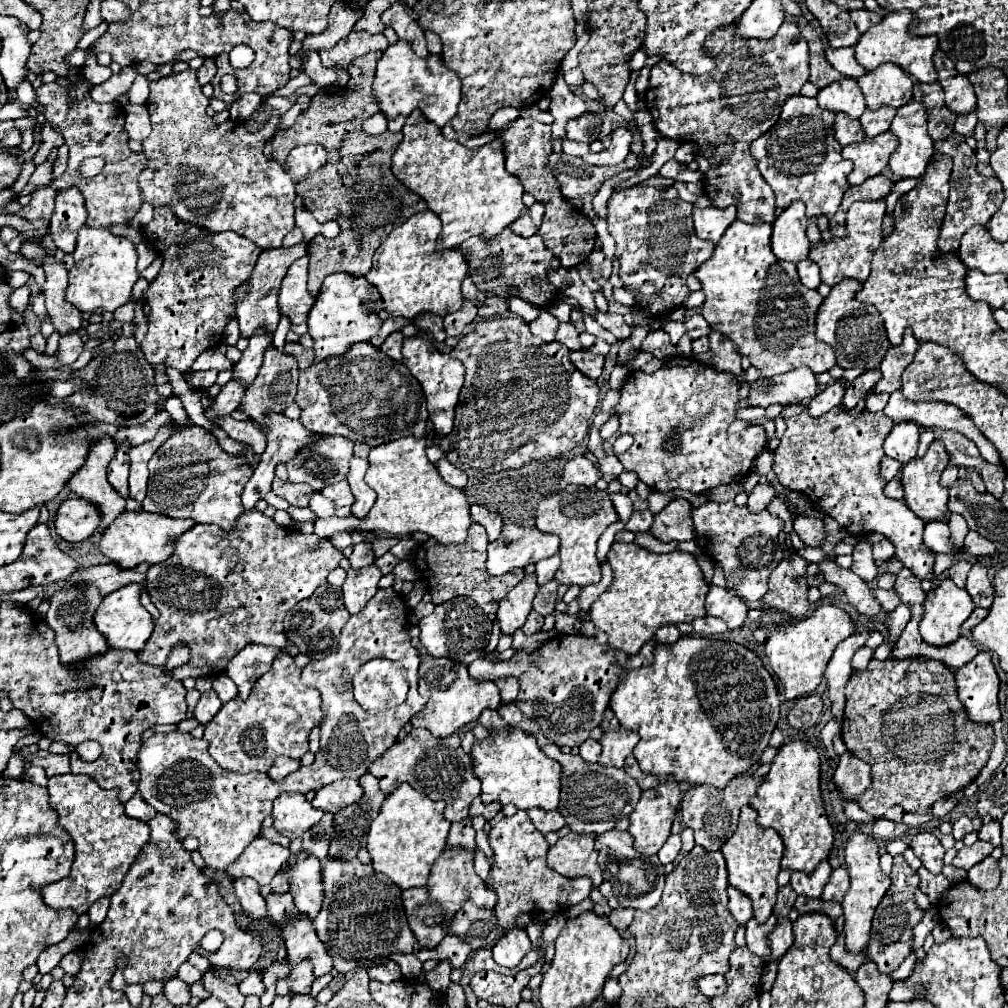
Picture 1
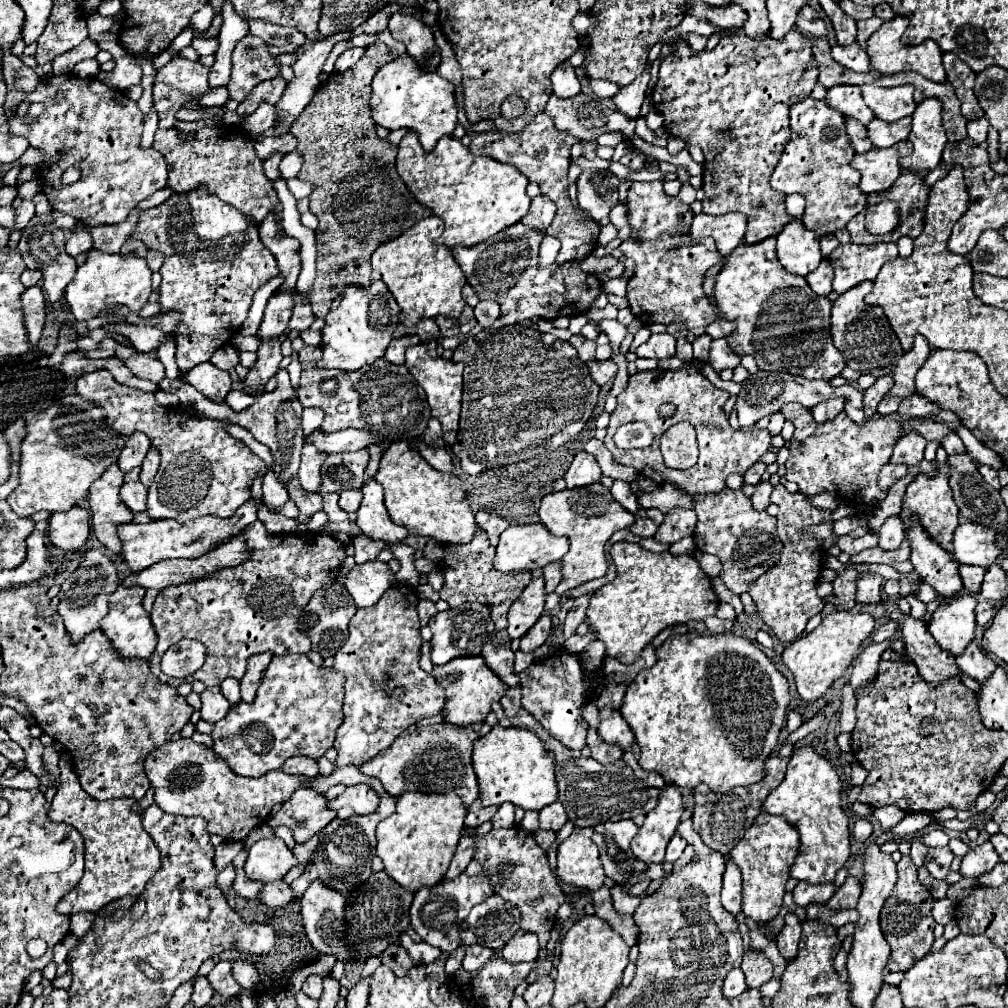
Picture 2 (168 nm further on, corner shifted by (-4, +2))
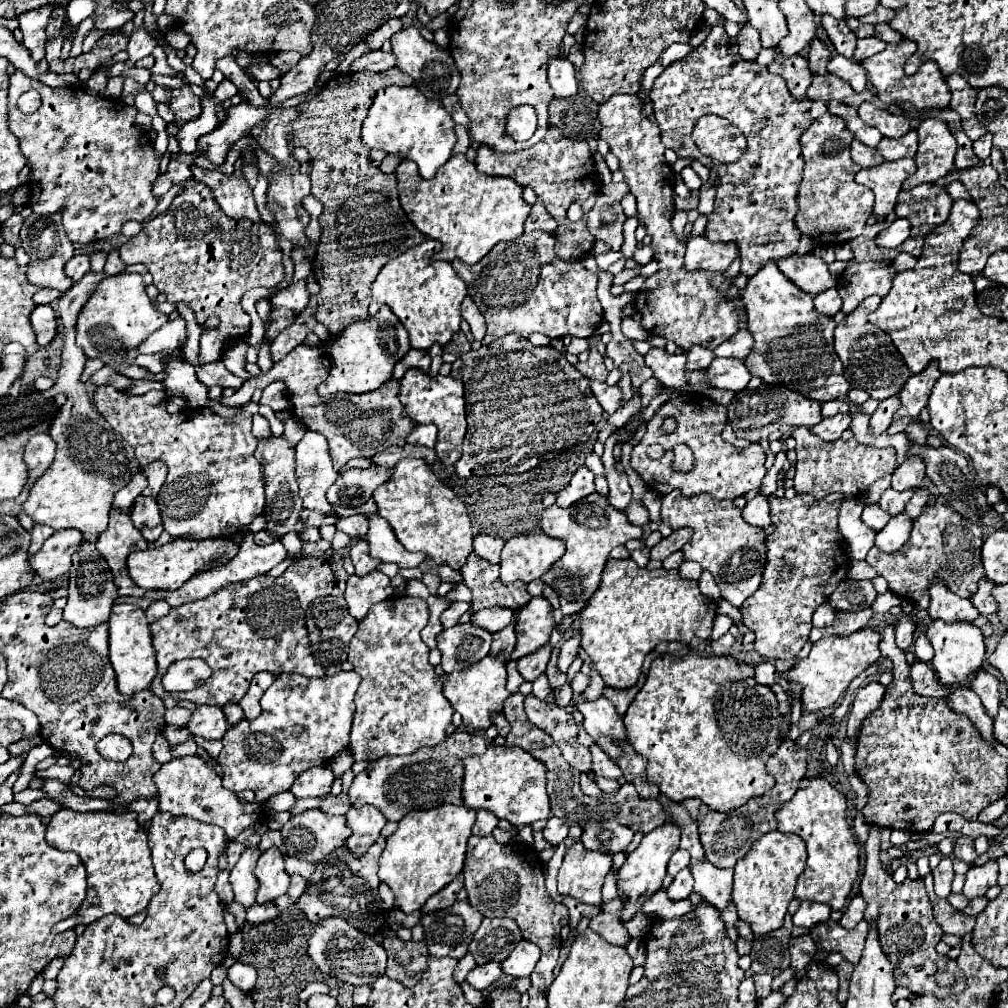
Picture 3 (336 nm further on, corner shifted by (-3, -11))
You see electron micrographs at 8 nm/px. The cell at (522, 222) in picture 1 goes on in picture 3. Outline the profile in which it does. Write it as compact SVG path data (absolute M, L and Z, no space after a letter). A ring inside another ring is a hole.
M537 199L535 205L531 205L531 213L525 221L525 233L537 231L537 229L549 231L549 233L555 233L555 229L557 229L557 221L547 213L545 205L539 199Z

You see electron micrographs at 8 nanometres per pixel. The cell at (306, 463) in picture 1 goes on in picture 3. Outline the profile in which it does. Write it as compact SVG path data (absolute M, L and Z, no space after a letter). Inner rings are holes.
M369 467L369 469L349 469L339 473L337 481L327 491L327 501L333 505L359 507L363 505L373 491L387 483L393 475L393 467Z

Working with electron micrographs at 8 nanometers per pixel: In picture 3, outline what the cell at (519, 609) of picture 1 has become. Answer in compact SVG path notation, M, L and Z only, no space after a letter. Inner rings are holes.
M533 597L519 613L519 621L515 625L517 645L511 653L511 659L517 661L547 645L553 627L555 621L551 605L543 597Z

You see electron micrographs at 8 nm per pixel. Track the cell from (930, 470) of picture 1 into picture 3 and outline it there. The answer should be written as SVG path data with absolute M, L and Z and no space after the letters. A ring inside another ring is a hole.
M949 505L925 507L923 515L915 519L909 541L897 549L895 553L883 553L873 547L869 551L869 559L865 559L871 567L879 571L881 577L887 579L889 589L915 603L919 609L929 607L929 587L935 581L945 581L945 585L959 597L971 599L979 581L983 579L983 565L979 565L979 553L983 545L983 529L977 523L953 513Z

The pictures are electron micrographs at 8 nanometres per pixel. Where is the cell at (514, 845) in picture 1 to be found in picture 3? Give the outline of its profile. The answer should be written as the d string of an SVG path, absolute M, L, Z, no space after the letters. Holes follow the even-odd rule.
M471 837L467 845L465 859L465 889L469 893L469 903L483 917L509 917L513 919L523 939L535 943L541 949L541 959L531 973L531 985L545 991L553 983L553 969L559 959L561 929L569 923L569 911L563 903L553 901L545 891L545 875L537 871L537 853L519 841L501 845L493 837Z

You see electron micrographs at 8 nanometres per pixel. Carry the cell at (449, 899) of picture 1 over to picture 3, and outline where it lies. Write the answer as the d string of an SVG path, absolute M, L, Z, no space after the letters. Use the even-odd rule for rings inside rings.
M455 901L455 905L443 911L423 915L421 923L425 927L429 953L433 957L465 957L471 937L479 929L481 921L483 915L479 915L467 901Z

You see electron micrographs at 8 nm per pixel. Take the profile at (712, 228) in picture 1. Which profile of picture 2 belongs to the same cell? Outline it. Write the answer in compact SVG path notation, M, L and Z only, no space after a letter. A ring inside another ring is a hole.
M728 212L724 216L708 216L698 214L694 216L690 234L692 238L710 236L716 240L716 248L722 256L730 254L744 238L746 232L746 216L740 212Z

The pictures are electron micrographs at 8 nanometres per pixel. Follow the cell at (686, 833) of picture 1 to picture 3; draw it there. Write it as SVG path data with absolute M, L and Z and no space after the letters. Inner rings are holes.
M685 867L683 871L679 871L671 883L671 887L667 889L667 897L671 901L681 901L681 899L689 899L689 895L693 893L693 877L689 867Z

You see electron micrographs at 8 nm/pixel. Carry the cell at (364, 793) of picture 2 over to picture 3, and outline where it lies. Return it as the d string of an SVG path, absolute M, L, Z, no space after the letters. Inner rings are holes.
M351 807L347 813L347 825L351 827L353 835L347 839L347 849L355 857L363 855L379 839L385 823L387 819L383 817L383 813L379 813L377 807Z

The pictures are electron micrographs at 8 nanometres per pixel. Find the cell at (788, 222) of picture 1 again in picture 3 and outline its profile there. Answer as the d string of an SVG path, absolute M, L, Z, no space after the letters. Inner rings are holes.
M791 255L777 263L779 271L795 283L801 291L809 295L823 293L837 285L835 277L829 273L827 263L815 255Z

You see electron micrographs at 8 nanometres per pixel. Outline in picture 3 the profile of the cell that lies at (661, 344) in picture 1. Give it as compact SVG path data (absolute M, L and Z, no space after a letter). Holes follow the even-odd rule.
M651 347L645 355L645 365L653 371L655 379L669 389L685 389L685 355L681 351L669 355L665 349Z

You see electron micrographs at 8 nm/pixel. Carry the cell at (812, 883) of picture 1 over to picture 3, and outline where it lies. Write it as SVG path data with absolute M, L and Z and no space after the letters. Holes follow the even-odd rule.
M803 901L799 911L793 915L793 925L803 927L803 929L813 929L815 925L823 923L829 919L831 909L823 903L813 903L813 901Z

